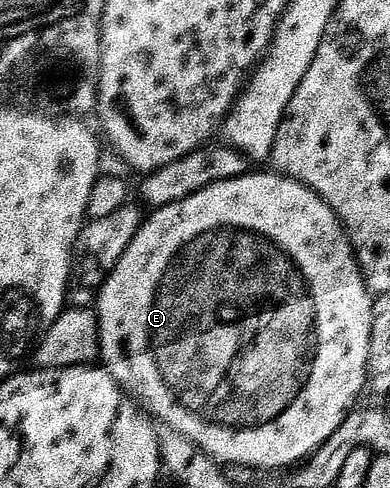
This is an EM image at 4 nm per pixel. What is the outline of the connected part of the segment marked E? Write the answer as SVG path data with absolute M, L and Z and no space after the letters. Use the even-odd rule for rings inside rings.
M250 171L239 179L215 183L183 199L183 203L171 203L171 207L152 210L144 218L135 239L131 239L113 274L105 280L95 302L97 326L101 329L100 360L105 360L104 368L126 394L150 418L179 431L179 435L187 440L194 441L214 461L225 465L248 465L254 471L288 470L304 462L341 426L343 419L357 403L357 397L366 388L373 310L373 300L365 286L356 253L333 208L303 183L282 177L276 171L268 172Z

